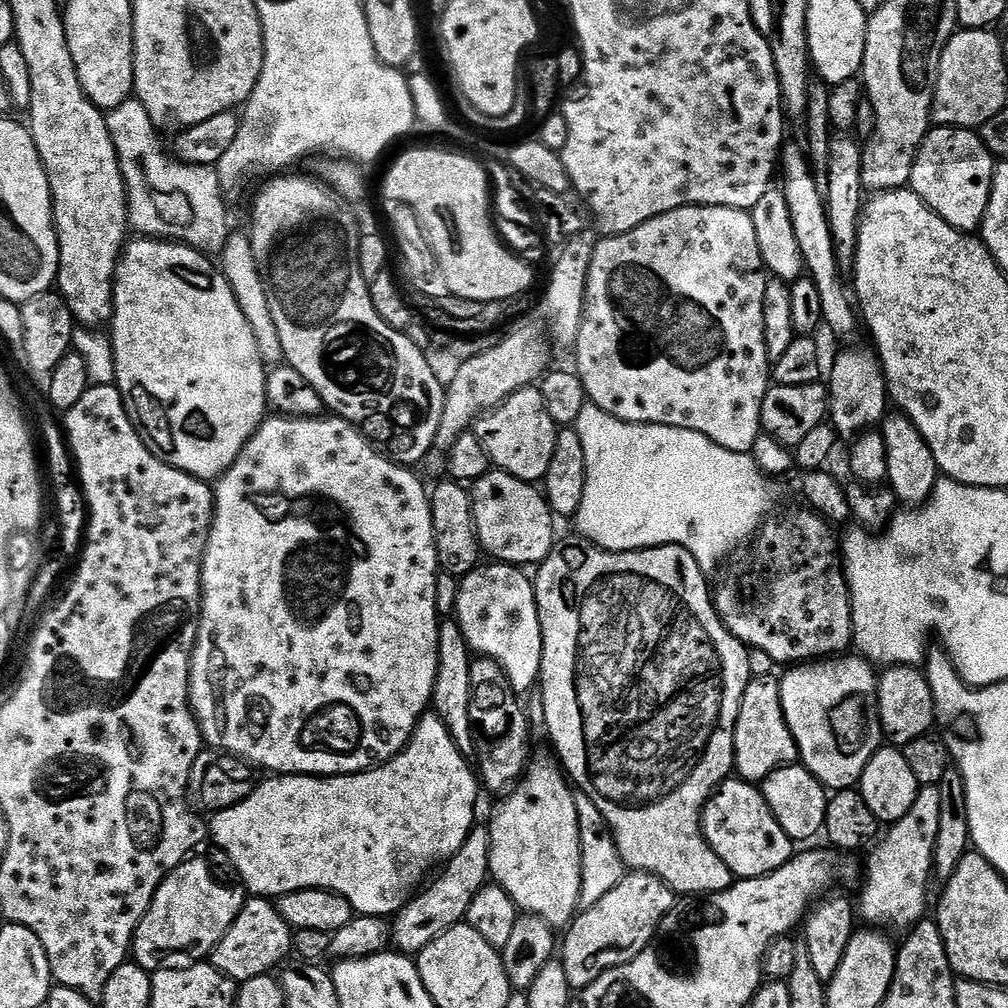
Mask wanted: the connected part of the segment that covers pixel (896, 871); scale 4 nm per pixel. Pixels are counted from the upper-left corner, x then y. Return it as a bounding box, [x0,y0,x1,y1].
[858,785,942,930]

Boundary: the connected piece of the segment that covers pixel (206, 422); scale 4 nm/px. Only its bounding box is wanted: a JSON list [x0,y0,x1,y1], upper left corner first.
[110,238,270,482]

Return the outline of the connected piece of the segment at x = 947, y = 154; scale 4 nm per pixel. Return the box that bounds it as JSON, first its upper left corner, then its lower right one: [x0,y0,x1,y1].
[911,126,997,233]

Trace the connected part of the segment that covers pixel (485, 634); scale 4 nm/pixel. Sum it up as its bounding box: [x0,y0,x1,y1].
[454,562,544,694]

